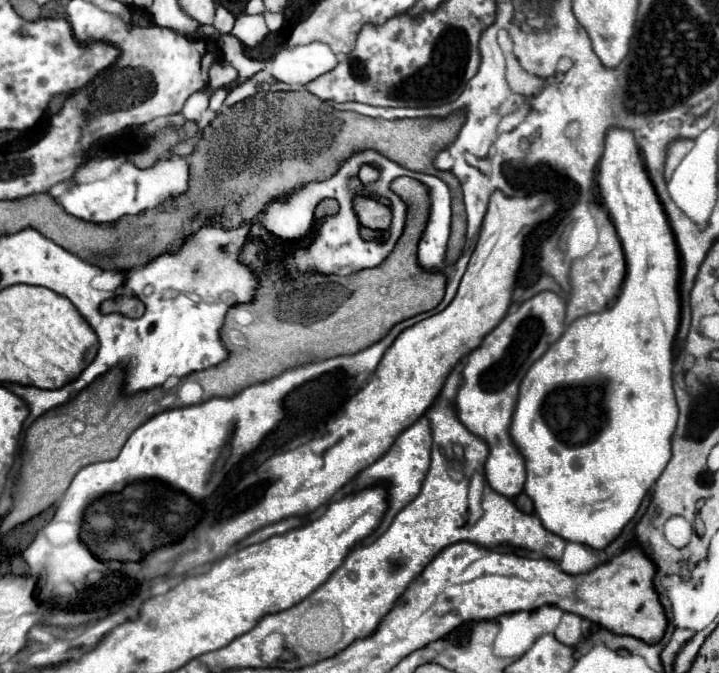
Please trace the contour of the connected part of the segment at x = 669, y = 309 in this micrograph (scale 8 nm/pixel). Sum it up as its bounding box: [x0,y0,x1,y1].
[509,129,679,549]

